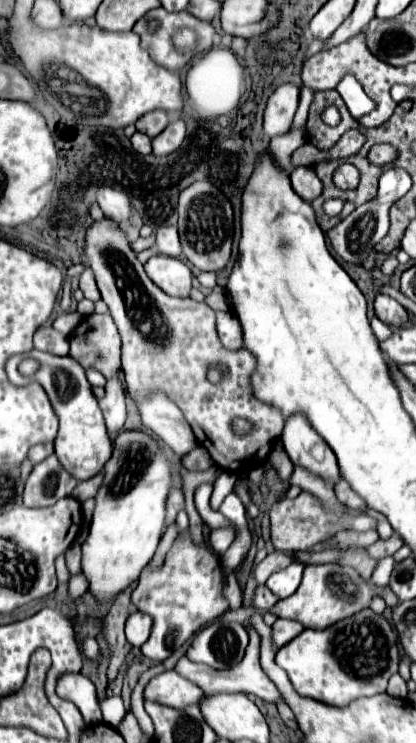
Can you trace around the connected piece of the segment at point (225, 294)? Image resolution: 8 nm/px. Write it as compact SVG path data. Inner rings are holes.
M216 286L216 288L212 290L212 294L206 298L206 304L208 304L210 308L214 308L214 310L228 310L228 306L232 304L228 288Z

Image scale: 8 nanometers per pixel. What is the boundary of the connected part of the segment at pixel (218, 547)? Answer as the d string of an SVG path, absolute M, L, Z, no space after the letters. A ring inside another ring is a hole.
M220 528L220 530L212 530L210 532L210 546L220 556L228 550L228 546L232 544L232 540L234 540L232 528Z

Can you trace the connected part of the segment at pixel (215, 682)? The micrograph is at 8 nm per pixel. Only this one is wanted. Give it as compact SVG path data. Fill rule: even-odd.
M250 628L250 644L248 644L248 648L246 648L246 654L244 654L242 662L240 662L240 664L236 664L234 668L228 668L228 670L214 670L214 668L210 668L210 666L190 662L186 656L182 656L182 658L176 662L174 670L176 670L180 676L184 676L186 680L190 680L190 682L198 684L198 686L202 688L202 692L204 692L204 694L222 694L222 692L232 694L232 692L244 692L244 694L256 694L256 696L260 696L260 698L262 698L262 700L266 700L266 702L282 700L282 696L280 696L278 688L270 682L270 678L268 678L268 676L264 674L264 670L260 668L258 650L260 650L258 634L256 634L256 630L254 630L254 628Z

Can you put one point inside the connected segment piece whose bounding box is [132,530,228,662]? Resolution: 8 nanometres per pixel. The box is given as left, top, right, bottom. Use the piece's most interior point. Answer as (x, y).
(185, 592)

